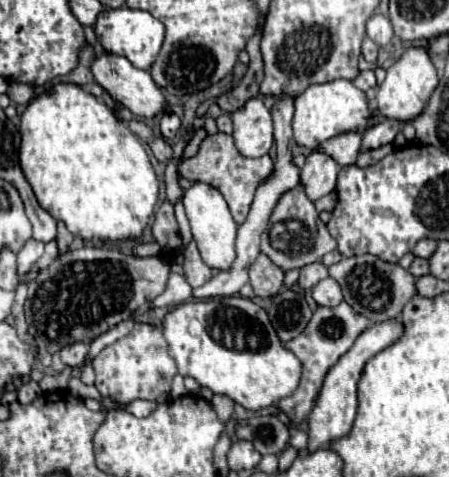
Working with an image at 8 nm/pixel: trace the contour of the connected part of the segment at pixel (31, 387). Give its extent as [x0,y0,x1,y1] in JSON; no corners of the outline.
[16,382,40,404]

